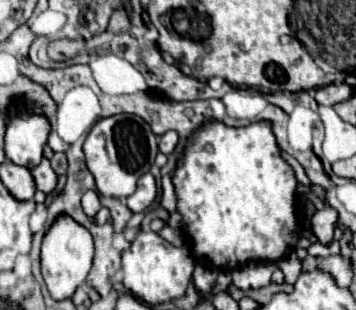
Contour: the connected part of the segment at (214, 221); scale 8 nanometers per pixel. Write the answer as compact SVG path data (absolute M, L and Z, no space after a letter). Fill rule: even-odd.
M207 124L207 128L199 128L199 132L195 132L195 140L191 140L193 144L185 148L183 158L175 170L175 192L177 192L177 210L183 216L183 224L185 224L185 234L191 240L191 250L195 256L209 260L211 264L215 264L217 268L225 266L225 268L235 268L241 264L247 264L251 260L279 260L287 254L287 250L291 250L291 246L297 242L297 218L295 218L295 194L297 194L297 178L291 170L291 166L279 156L279 146L277 140L271 132L271 124L249 124L243 128L229 128L225 124ZM205 144L213 144L213 150L207 152Z

